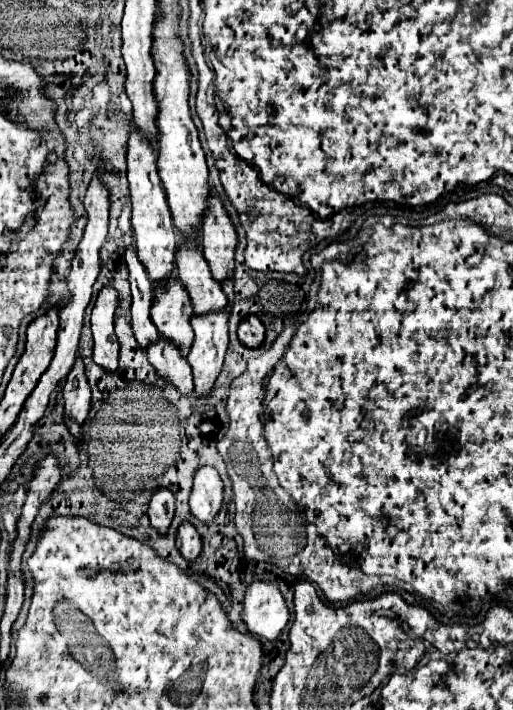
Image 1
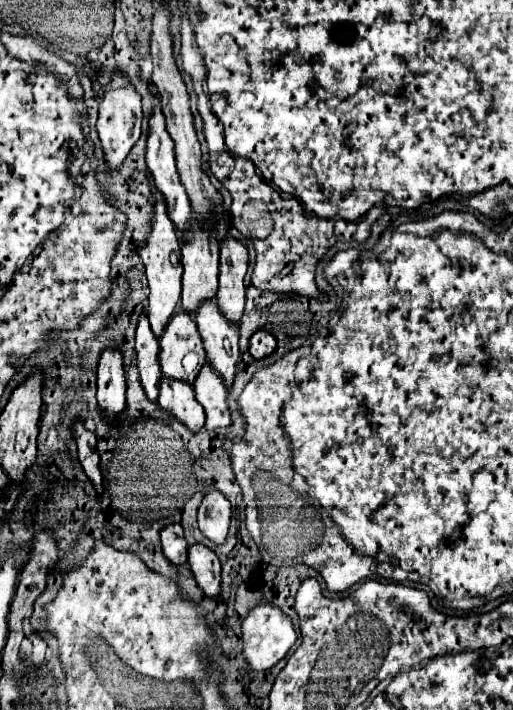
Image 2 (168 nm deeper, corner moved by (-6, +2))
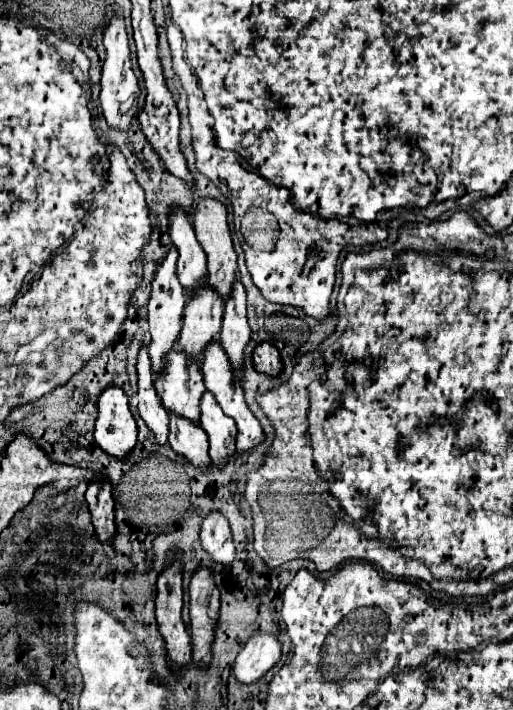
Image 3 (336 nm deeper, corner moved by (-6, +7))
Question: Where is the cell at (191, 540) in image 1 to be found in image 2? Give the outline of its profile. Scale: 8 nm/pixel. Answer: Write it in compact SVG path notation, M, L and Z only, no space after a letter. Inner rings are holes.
M194 544L188 550L188 564L190 564L190 570L196 578L196 584L202 588L204 596L216 598L220 594L218 556L210 548L206 548L202 544Z

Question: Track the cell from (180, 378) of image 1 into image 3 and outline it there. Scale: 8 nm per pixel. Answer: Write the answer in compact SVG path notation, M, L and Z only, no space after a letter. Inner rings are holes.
M168 411L168 417L170 417L170 435L168 435L168 443L170 447L178 453L178 455L184 455L192 465L196 467L206 467L210 461L208 457L208 437L204 435L204 429L198 427L198 423L188 423L188 419L180 419L180 415L172 415Z

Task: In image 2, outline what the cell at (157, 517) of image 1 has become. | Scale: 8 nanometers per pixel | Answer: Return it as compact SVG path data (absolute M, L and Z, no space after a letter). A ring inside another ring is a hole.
M170 524L168 528L162 530L162 552L164 556L176 564L182 566L188 562L188 544L186 538L182 534L182 526L180 524Z

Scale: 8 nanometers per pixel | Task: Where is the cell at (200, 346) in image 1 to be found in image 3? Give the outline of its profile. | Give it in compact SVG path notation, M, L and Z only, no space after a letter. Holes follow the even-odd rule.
M206 391L200 401L200 427L204 427L210 439L210 457L216 465L224 465L226 459L236 451L236 423L232 417L224 415L222 407L216 403L214 395Z

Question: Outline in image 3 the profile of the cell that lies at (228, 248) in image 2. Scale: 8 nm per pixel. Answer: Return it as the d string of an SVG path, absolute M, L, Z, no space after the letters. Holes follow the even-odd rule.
M234 279L232 291L224 303L220 343L224 351L228 353L230 363L238 373L238 379L242 379L242 373L240 373L242 353L248 341L250 341L250 327L246 319L246 289L240 279Z

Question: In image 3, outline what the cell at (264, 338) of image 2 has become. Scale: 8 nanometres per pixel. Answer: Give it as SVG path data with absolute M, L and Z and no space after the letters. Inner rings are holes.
M258 343L258 347L252 353L252 361L256 371L268 373L268 375L278 375L282 369L280 353L276 347L272 347L272 343Z

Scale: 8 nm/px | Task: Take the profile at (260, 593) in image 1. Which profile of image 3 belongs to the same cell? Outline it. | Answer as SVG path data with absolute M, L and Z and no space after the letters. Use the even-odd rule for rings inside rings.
M256 631L238 653L234 661L234 675L242 683L254 683L264 673L268 673L282 655L282 643L276 635L266 631Z

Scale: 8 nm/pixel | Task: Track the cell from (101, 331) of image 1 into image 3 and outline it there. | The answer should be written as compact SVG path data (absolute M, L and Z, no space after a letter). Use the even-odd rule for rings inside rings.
M110 385L98 395L96 417L96 443L118 459L124 459L136 445L136 421L128 407L128 397L122 387Z

